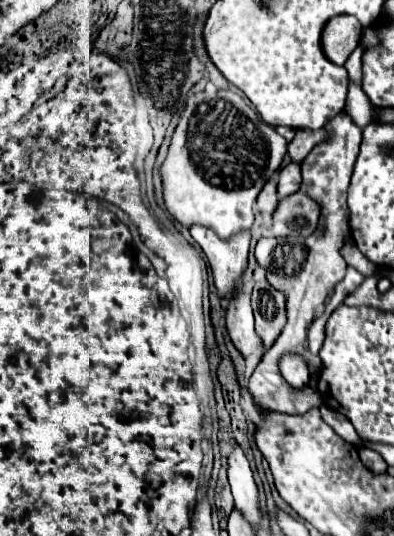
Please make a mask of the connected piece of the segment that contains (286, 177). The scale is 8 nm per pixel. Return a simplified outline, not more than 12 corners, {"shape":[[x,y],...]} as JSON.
{"shape":[[289,162],[279,172],[279,198],[297,192],[301,186],[301,168]]}

